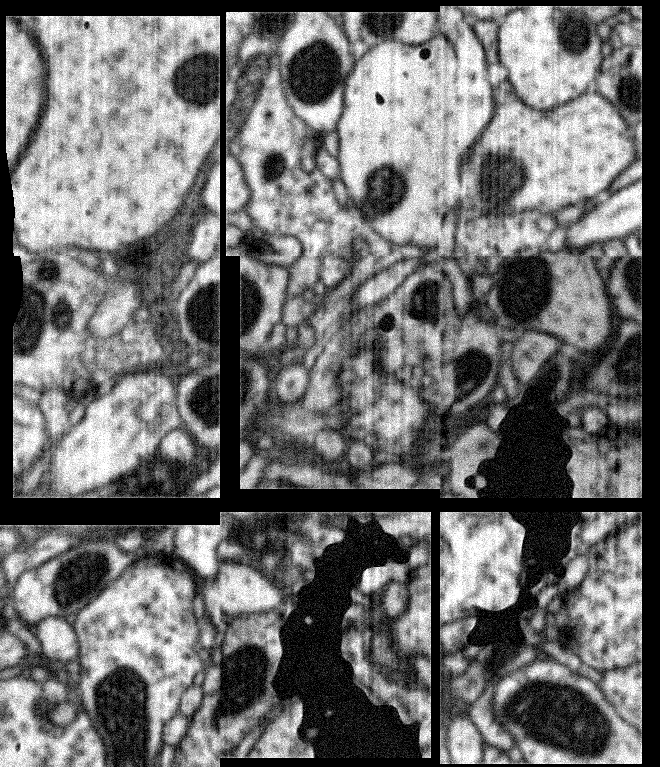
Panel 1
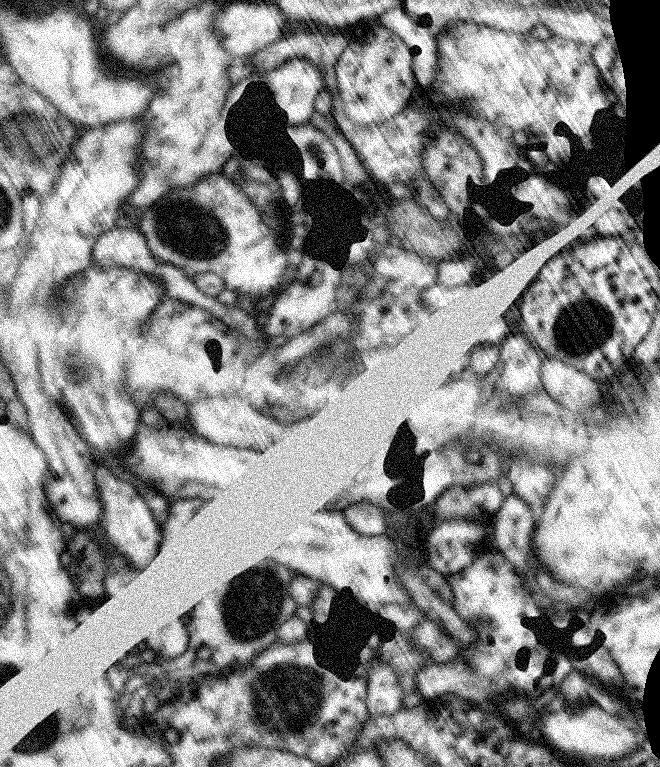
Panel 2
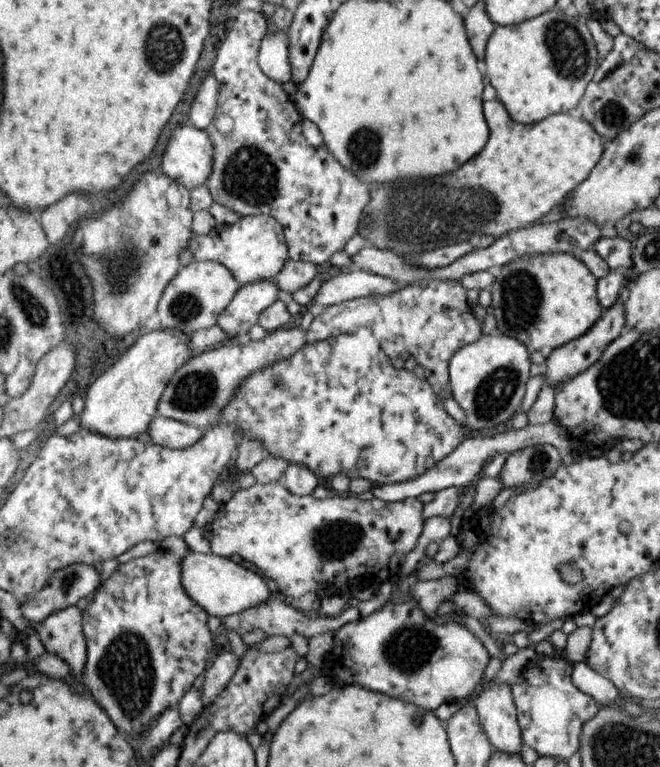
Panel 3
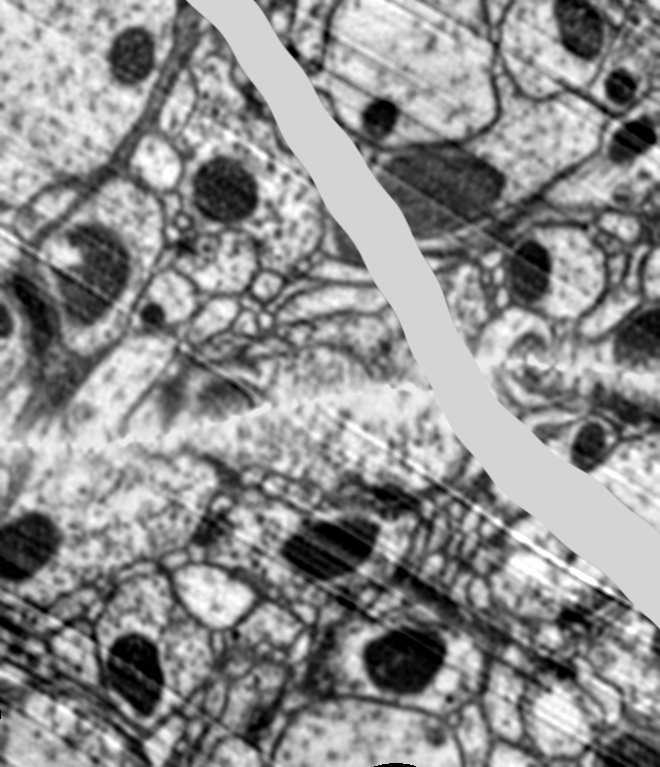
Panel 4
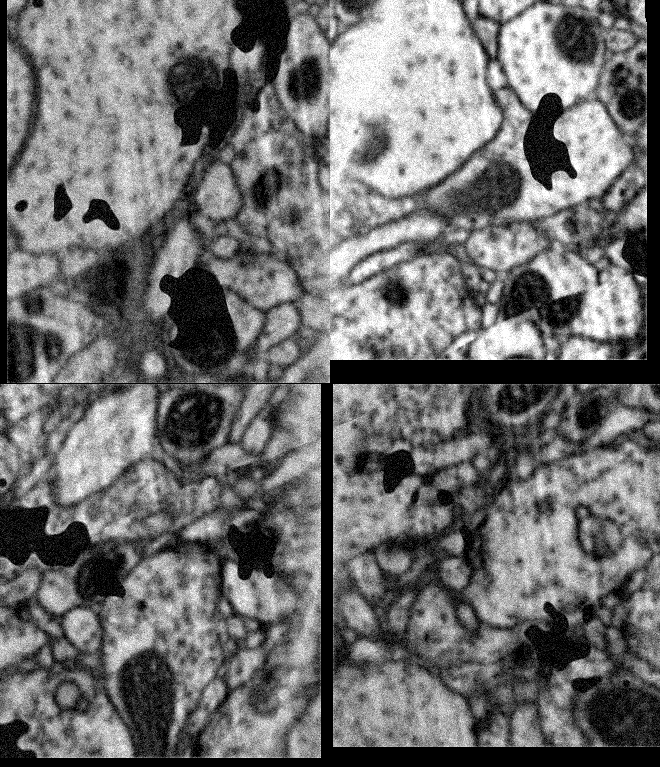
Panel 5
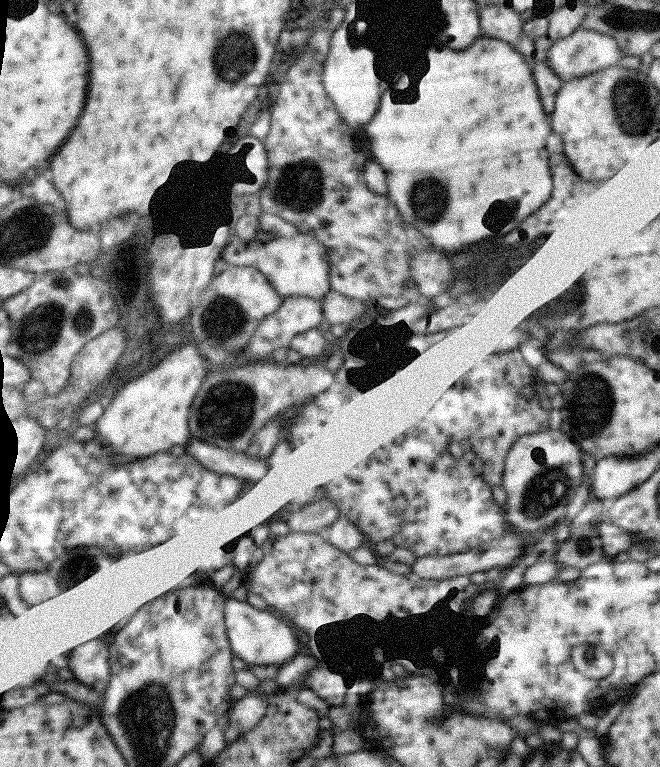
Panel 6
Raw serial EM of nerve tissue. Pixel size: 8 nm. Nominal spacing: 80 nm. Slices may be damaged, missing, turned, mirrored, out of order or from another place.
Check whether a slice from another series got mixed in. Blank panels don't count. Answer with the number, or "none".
2

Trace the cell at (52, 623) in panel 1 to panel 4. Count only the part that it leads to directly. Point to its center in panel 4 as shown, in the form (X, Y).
(72, 651)

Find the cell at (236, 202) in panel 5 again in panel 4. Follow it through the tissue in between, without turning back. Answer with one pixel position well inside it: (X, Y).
(154, 164)

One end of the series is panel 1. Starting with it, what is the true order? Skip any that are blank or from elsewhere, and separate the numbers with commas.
1, 5, 6, 3, 4

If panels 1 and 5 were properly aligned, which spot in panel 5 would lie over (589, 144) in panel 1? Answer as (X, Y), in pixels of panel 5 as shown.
(594, 147)

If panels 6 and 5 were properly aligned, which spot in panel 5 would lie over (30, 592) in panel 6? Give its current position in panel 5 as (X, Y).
(49, 603)

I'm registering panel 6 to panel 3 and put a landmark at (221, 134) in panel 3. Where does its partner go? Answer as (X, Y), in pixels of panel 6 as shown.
(277, 146)

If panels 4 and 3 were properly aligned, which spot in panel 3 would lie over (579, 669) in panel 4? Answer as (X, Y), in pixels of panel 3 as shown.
(573, 664)

